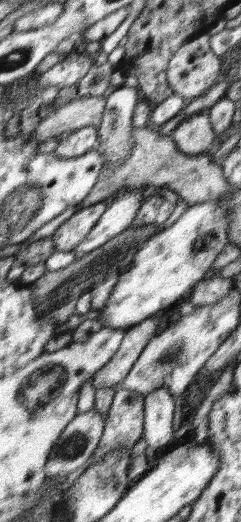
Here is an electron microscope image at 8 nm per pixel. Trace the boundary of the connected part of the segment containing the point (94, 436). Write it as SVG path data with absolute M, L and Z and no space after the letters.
M94 409L76 415L50 452L43 469L46 477L64 477L77 470L94 453L104 426L103 415Z

